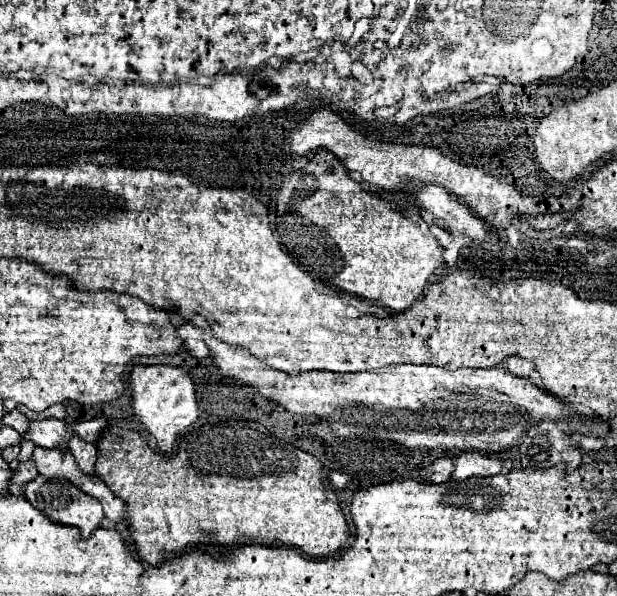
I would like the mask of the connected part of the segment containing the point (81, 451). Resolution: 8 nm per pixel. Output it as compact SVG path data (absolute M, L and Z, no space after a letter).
M73 436L69 440L69 450L71 454L75 456L75 462L79 464L79 468L85 472L85 474L93 474L93 462L97 458L97 450L93 444L81 440L79 436Z

